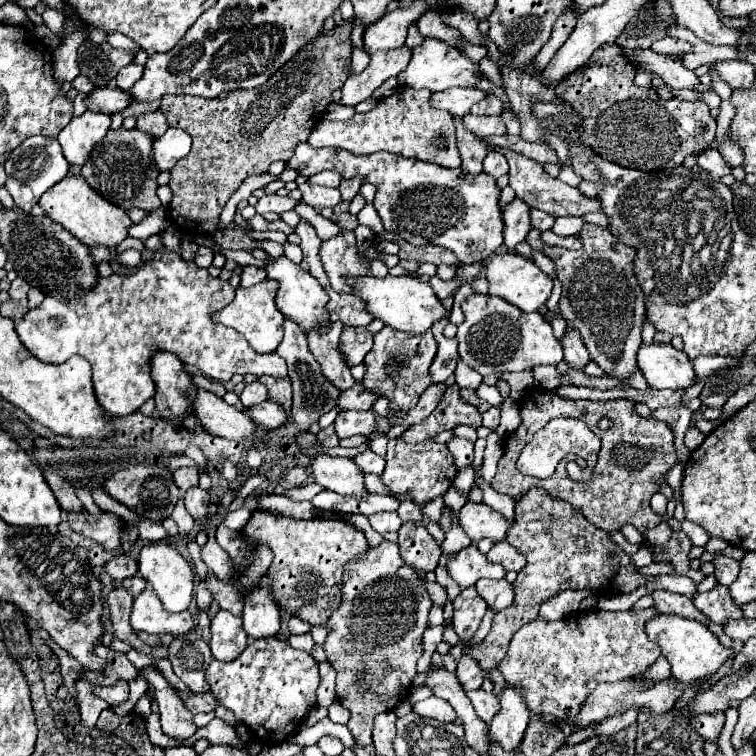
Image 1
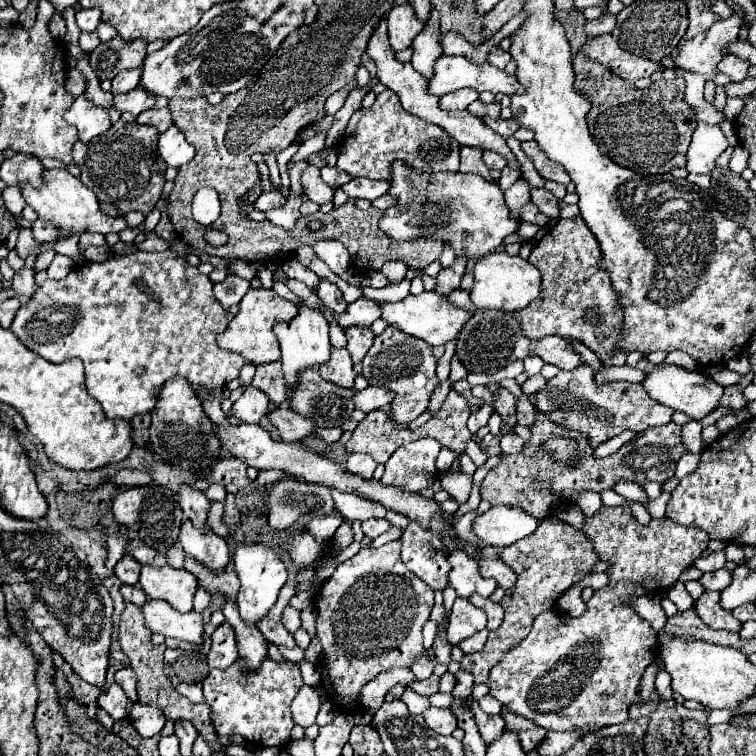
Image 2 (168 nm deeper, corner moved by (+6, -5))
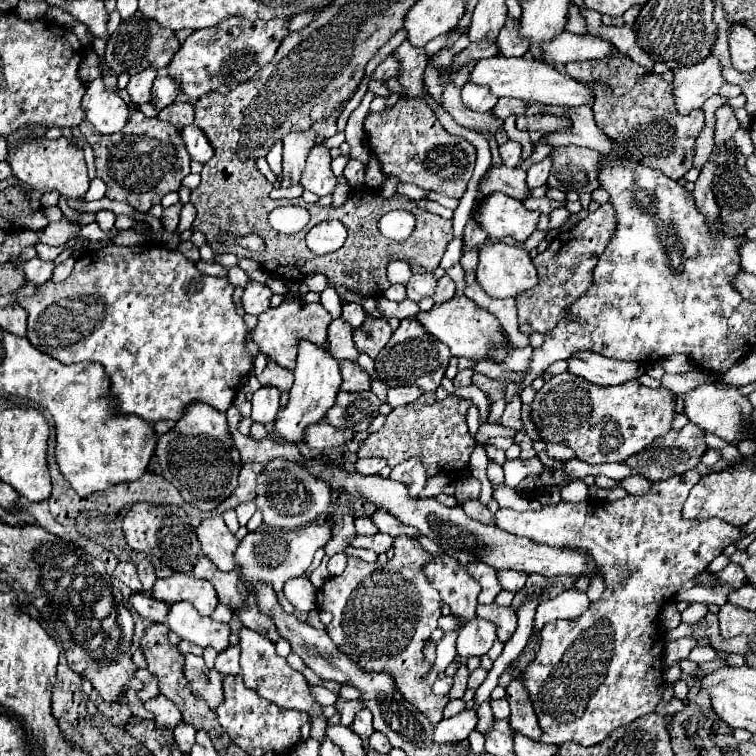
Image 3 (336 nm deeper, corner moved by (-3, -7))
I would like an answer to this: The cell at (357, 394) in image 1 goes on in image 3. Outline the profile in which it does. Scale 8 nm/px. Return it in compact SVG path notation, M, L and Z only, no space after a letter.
M391 387L387 393L387 401L391 407L399 407L399 405L409 405L413 403L421 393L419 387Z

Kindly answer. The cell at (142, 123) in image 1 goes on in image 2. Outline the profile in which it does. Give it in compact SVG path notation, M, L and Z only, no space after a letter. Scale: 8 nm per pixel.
M154 107L154 109L148 109L148 111L140 113L138 123L148 123L148 125L156 127L160 133L164 133L174 121L172 121L172 113L170 113L168 107L166 109L156 109Z

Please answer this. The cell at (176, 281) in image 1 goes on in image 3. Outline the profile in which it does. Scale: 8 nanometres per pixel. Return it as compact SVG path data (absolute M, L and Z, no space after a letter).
M107 245L99 251L87 251L83 253L71 275L63 283L47 283L41 291L39 297L29 297L23 299L19 305L27 311L27 339L35 349L41 349L41 353L51 355L53 359L71 365L71 363L81 363L81 361L97 361L103 365L105 373L109 375L109 397L113 395L115 399L115 411L119 415L137 415L145 419L147 423L155 423L159 419L173 419L177 421L183 415L183 407L201 401L217 411L227 411L227 407L232 404L239 389L239 381L249 375L253 369L253 357L247 353L245 347L245 337L247 337L247 325L243 319L235 313L232 301L233 287L227 283L227 279L217 279L199 273L199 269L181 253L169 251L163 245L147 245L147 247L117 247L117 245Z

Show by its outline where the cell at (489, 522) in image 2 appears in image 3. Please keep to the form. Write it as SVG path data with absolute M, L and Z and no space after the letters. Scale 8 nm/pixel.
M687 471L667 481L653 483L647 495L627 495L617 501L589 501L589 503L565 503L547 505L543 511L513 511L499 509L495 513L495 525L503 531L529 537L541 545L553 547L583 547L589 551L605 577L607 589L603 597L573 621L551 621L541 631L541 647L525 667L521 683L529 693L539 725L543 729L541 741L563 745L565 741L577 741L585 747L601 743L613 729L635 721L641 715L653 713L661 701L665 681L661 667L663 645L655 645L661 639L659 611L667 599L671 599L687 581L701 573L723 547L739 541L741 529L729 527L719 519L707 521L685 521L681 507L687 499L687 491L701 479L699 471Z

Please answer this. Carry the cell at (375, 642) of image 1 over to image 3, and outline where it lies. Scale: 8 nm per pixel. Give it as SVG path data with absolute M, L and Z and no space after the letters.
M407 535L395 539L393 559L385 565L349 557L345 571L329 577L317 591L317 607L333 613L327 633L339 651L361 657L363 669L367 671L393 673L403 698L427 713L431 723L439 723L449 697L432 694L431 686L424 680L431 665L423 655L423 647L437 629L443 601L421 571L425 559L429 559L429 553Z

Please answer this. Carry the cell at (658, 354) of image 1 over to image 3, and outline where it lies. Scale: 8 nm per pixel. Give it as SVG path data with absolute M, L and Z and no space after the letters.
M715 383L697 385L695 389L683 395L683 407L691 423L699 425L707 433L713 433L725 439L727 443L739 443L741 439L745 439L747 431L751 431L751 425L753 425L749 419L753 411L749 399L743 397L737 387L731 387L731 385L723 385L723 383L719 383L719 387Z

